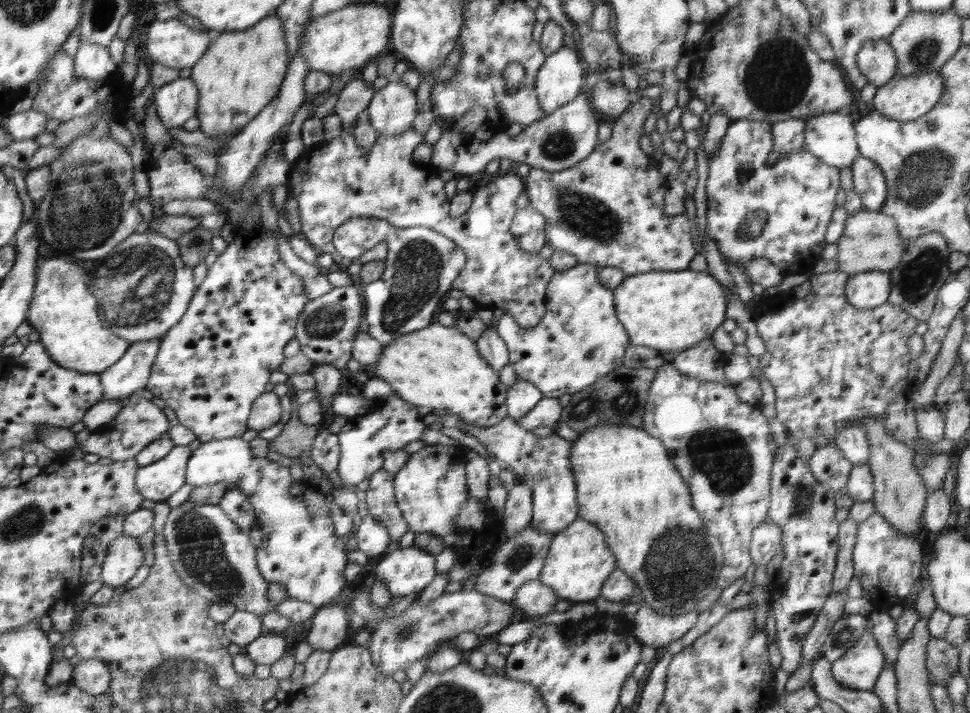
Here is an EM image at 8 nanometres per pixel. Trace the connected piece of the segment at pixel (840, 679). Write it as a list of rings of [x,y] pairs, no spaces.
[[[872,628],[864,630],[854,644],[837,662],[832,663],[833,679],[845,687],[872,691],[885,664]]]

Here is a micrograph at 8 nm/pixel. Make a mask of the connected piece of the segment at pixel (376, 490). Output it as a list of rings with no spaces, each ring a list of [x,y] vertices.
[[[379,470],[368,479],[368,489],[362,509],[388,531],[391,542],[398,544],[409,529],[403,511],[395,498],[395,474]]]

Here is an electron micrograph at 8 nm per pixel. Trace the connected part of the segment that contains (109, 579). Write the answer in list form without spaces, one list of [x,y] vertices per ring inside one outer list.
[[[122,534],[108,545],[100,579],[105,586],[116,589],[136,575],[142,562],[144,552],[140,550],[138,540],[131,535]]]

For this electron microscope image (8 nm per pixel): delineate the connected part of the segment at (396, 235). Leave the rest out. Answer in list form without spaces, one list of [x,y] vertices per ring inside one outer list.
[[[374,217],[351,218],[334,233],[335,250],[347,259],[358,259],[379,243],[386,243],[388,253],[380,278],[364,288],[364,306],[367,306],[364,318],[369,326],[367,333],[385,345],[432,325],[432,312],[436,312],[440,298],[453,288],[467,256],[450,238],[431,228],[401,229]]]

